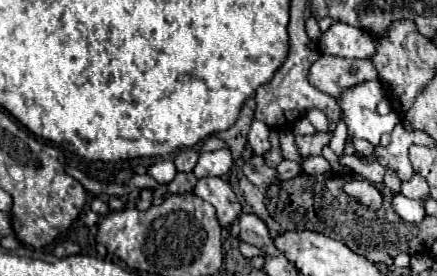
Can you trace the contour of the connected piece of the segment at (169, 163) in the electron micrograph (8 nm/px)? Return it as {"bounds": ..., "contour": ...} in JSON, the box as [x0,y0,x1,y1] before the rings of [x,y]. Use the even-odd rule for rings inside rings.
{"bounds":[147,160,175,184],"contour":[[[157,160],[157,162],[153,162],[151,166],[147,166],[147,172],[149,172],[149,176],[153,176],[159,184],[169,184],[171,180],[173,180],[173,176],[175,176],[175,164],[173,164],[173,160]]]}

